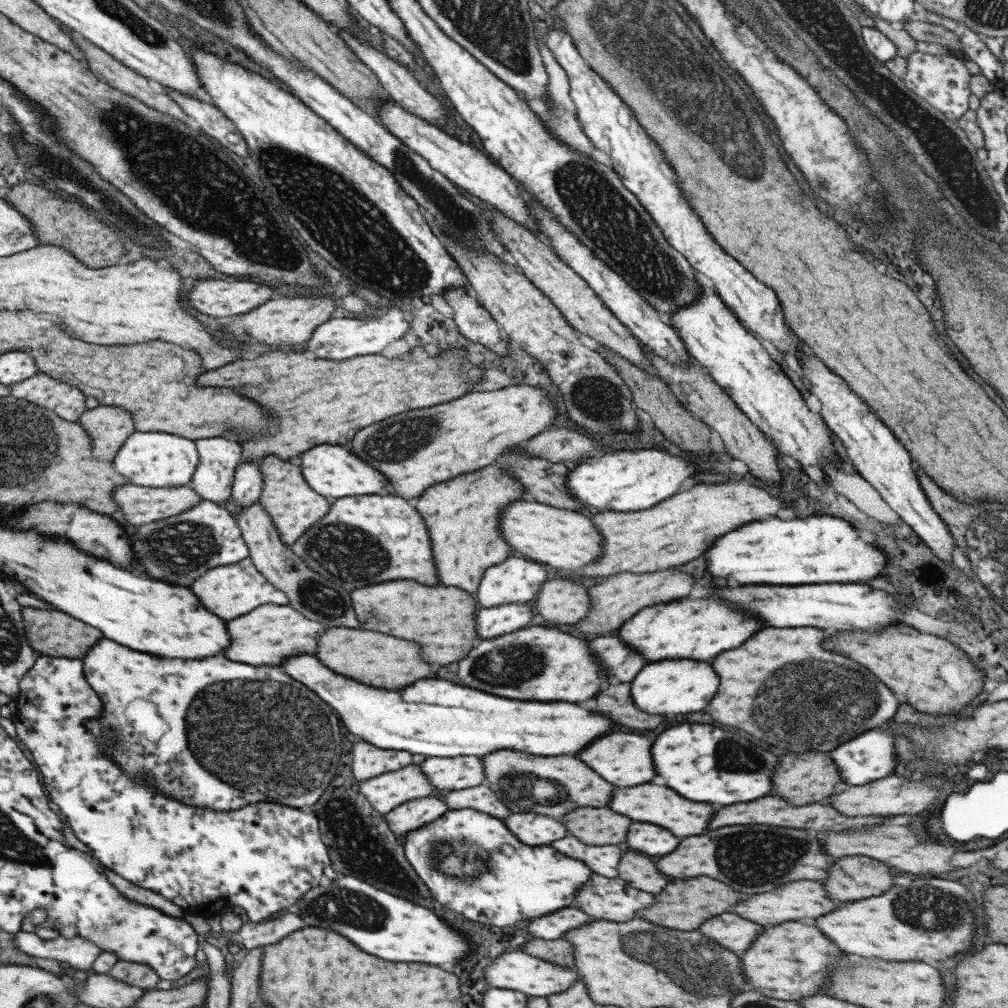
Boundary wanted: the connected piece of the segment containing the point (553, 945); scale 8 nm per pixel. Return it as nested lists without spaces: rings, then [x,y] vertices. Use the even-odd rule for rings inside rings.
[[[533,937],[527,942],[523,952],[541,960],[551,961],[553,964],[561,965],[562,967],[574,966],[573,945],[563,937],[555,940]]]

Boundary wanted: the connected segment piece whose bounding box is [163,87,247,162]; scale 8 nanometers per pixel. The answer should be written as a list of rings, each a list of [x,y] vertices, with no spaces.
[[[163,87],[164,93],[174,100],[179,108],[191,116],[200,130],[211,140],[220,142],[227,152],[235,153],[244,162],[247,160],[246,144],[235,125],[219,111],[208,103],[202,102],[192,96],[182,95],[172,88]]]

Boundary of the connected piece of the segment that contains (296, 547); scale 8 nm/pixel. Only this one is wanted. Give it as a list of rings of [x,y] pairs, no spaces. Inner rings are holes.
[[[393,494],[344,496],[331,500],[325,518],[320,518],[303,531],[299,540],[295,540],[289,548],[299,556],[307,568],[327,580],[333,580],[345,590],[355,590],[377,582],[405,580],[405,578],[427,586],[439,584],[435,574],[433,554],[431,554],[431,541],[423,518],[412,506],[411,501]]]

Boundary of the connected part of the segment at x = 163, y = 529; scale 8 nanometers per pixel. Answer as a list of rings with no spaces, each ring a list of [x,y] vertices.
[[[201,499],[177,516],[141,524],[129,536],[128,543],[138,567],[141,566],[141,572],[147,572],[149,578],[181,587],[189,587],[210,568],[235,564],[248,558],[248,548],[236,519],[225,508],[210,500]]]

